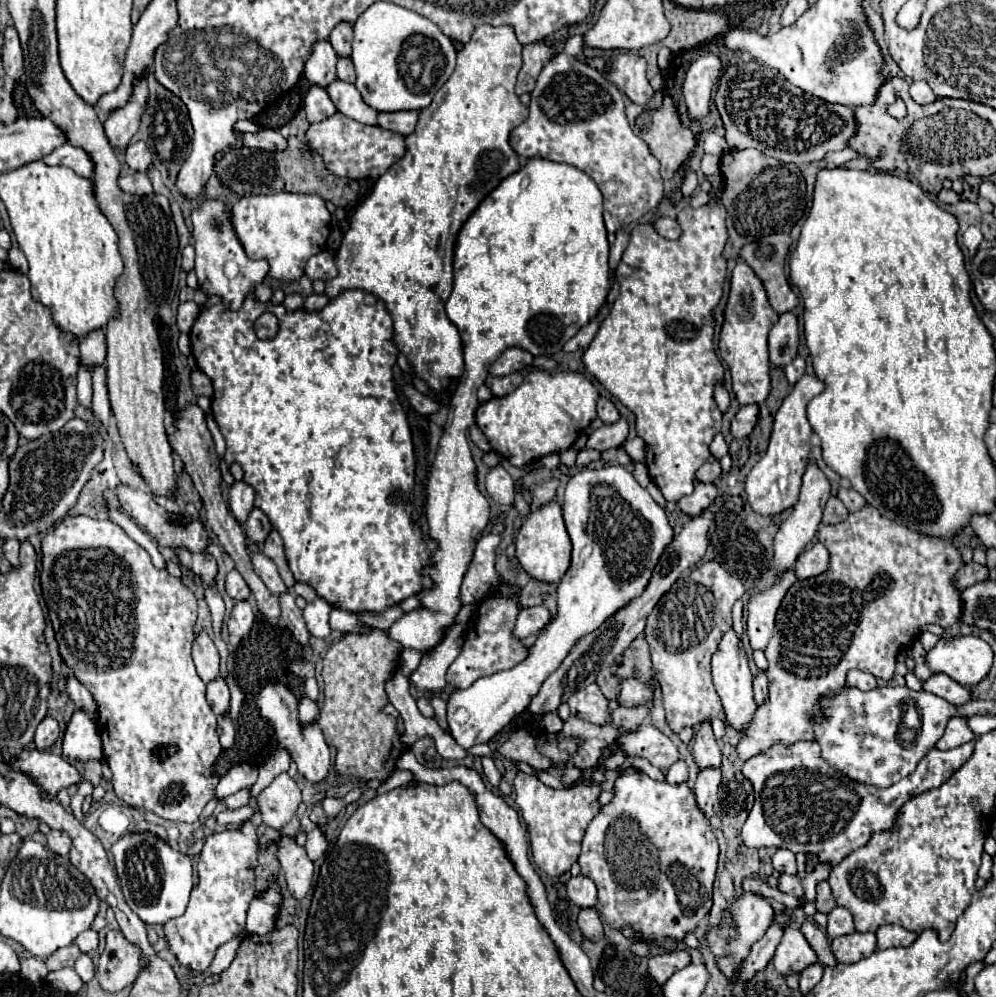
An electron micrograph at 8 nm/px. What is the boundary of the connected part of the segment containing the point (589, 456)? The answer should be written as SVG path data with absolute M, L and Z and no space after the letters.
M583 449L583 451L579 451L579 455L577 455L577 461L575 461L575 465L573 467L587 467L589 463L593 463L593 461L597 461L599 459L599 451L589 451L589 449Z

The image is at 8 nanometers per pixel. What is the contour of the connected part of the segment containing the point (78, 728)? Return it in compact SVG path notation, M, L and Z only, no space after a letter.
M75 711L71 721L67 723L63 735L63 755L75 761L103 759L97 725L83 711Z

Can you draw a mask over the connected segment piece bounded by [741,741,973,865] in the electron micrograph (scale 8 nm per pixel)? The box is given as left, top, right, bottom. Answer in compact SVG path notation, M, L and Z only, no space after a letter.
M797 741L791 745L775 743L767 751L747 759L745 765L741 767L741 773L751 781L755 791L755 805L741 831L743 843L747 847L783 847L793 853L813 853L819 857L819 861L837 865L845 855L851 853L851 849L863 847L869 841L869 835L873 835L873 831L883 831L893 827L901 803L909 801L913 795L919 795L921 791L941 787L961 765L969 761L971 755L973 755L973 741L949 751L933 749L925 759L921 759L913 775L907 775L905 779L901 779L899 783L887 789L877 789L877 787L865 787L861 783L853 783L845 775L833 771L821 759L821 755L817 755L815 741Z

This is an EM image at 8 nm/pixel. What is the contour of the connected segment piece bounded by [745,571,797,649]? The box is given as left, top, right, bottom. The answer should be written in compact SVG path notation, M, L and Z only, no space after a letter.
M787 571L785 575L779 577L779 581L769 591L757 593L749 599L745 609L747 609L747 633L749 633L749 641L753 649L767 647L773 633L777 607L781 605L785 591L793 585L795 579L797 577L793 575L793 571Z

